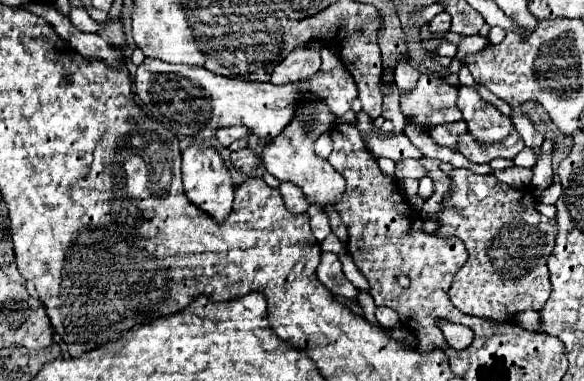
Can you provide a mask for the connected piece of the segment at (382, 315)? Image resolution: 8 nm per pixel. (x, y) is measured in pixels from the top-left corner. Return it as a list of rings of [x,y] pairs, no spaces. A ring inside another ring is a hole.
[[[377,307],[377,323],[381,325],[381,327],[395,327],[397,323],[399,323],[399,317],[397,317],[397,313],[393,311],[393,309],[389,309],[389,307]]]

